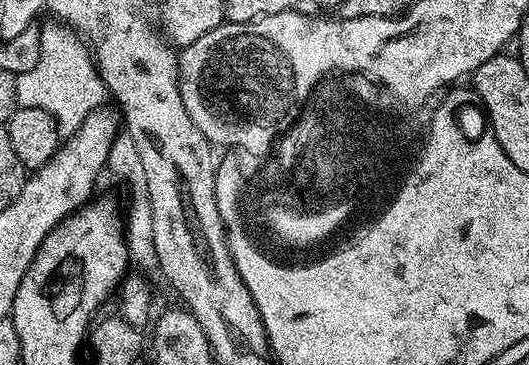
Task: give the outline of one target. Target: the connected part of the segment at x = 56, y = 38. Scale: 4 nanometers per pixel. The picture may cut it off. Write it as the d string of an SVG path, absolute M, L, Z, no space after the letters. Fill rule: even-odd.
M50 18L39 27L40 57L31 70L17 75L19 107L52 114L61 135L71 136L92 112L99 111L108 98L106 83L85 44L69 27Z

